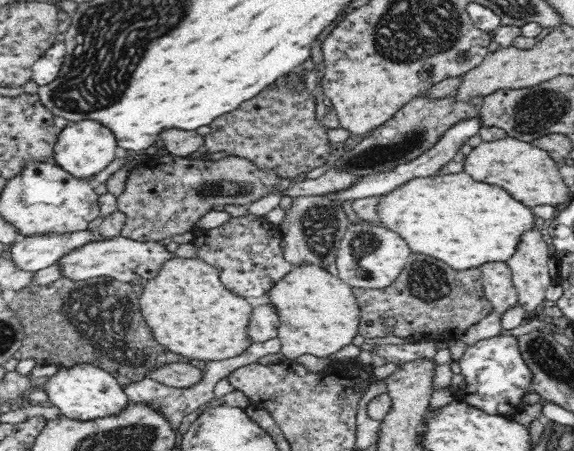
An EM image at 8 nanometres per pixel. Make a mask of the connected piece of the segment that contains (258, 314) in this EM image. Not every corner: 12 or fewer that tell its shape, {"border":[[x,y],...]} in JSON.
{"border":[[259,301],[252,308],[247,338],[251,344],[277,338],[279,316]]}

